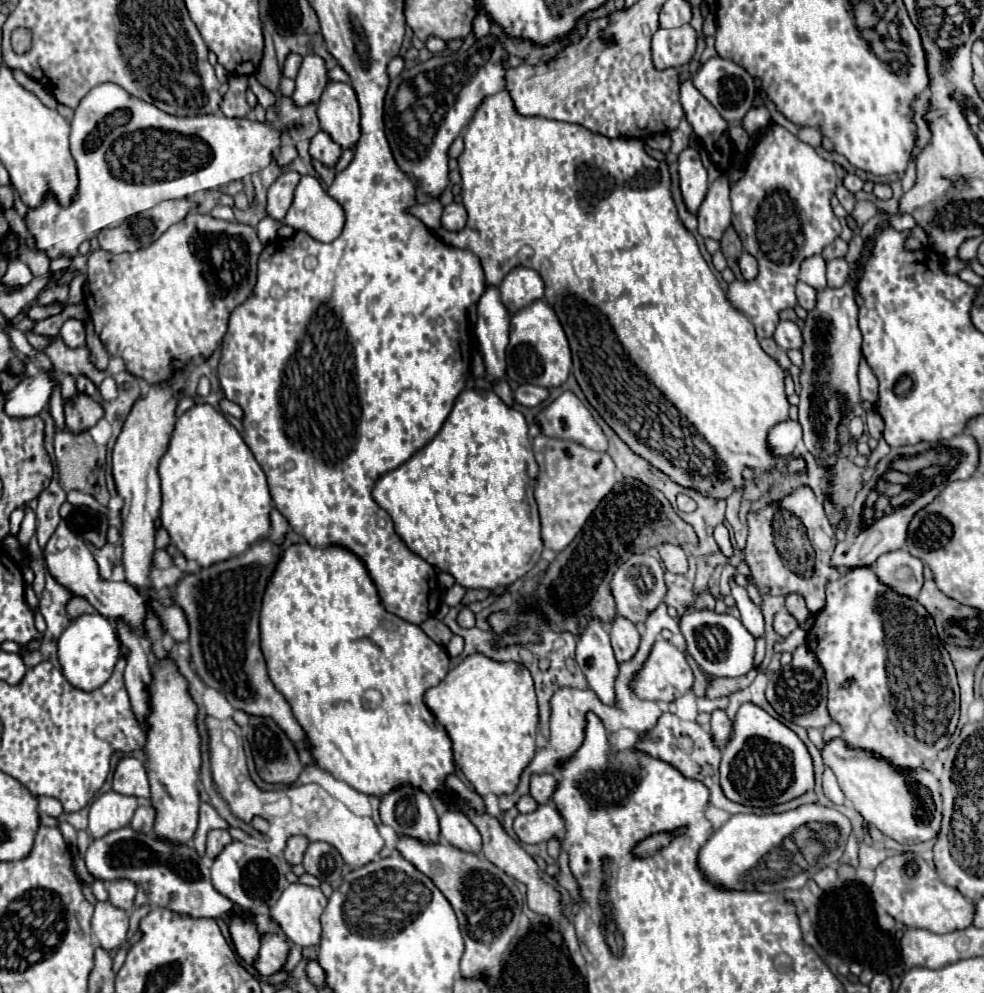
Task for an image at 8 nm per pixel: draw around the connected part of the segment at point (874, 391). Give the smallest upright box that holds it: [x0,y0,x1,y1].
[858,356,878,402]

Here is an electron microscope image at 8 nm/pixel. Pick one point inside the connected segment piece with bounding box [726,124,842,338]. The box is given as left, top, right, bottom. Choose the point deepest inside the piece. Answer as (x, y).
(782, 213)

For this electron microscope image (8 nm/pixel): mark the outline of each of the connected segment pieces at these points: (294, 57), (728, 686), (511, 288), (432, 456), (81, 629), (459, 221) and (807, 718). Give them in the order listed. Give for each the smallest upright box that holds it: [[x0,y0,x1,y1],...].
[[284,54,302,78],[706,670,758,698],[502,268,544,314],[374,390,544,590],[58,614,122,692],[440,202,466,232],[766,646,832,728]]

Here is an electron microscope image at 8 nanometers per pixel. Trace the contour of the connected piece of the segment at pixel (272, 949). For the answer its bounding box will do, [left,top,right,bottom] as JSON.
[254,938,290,976]

